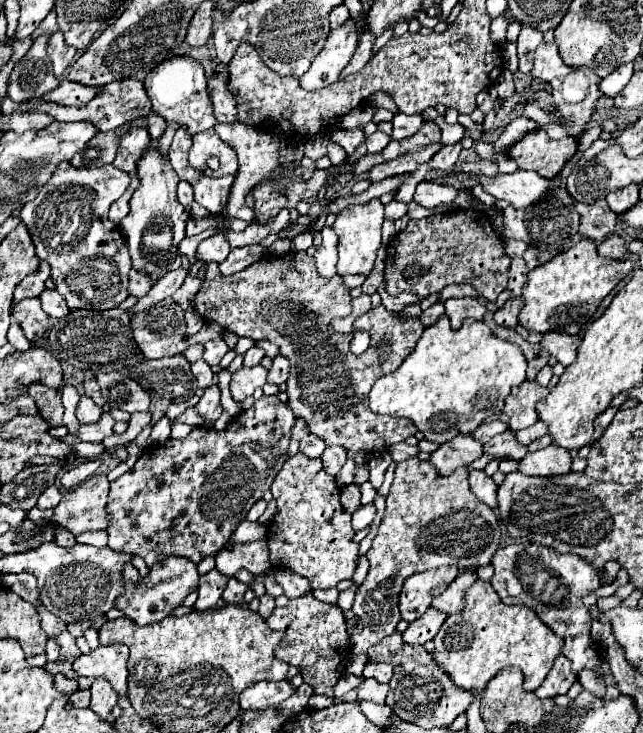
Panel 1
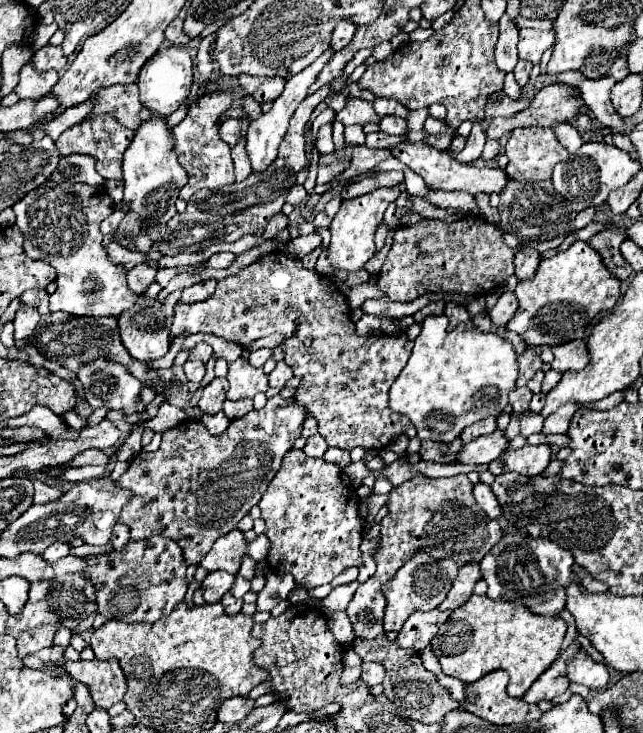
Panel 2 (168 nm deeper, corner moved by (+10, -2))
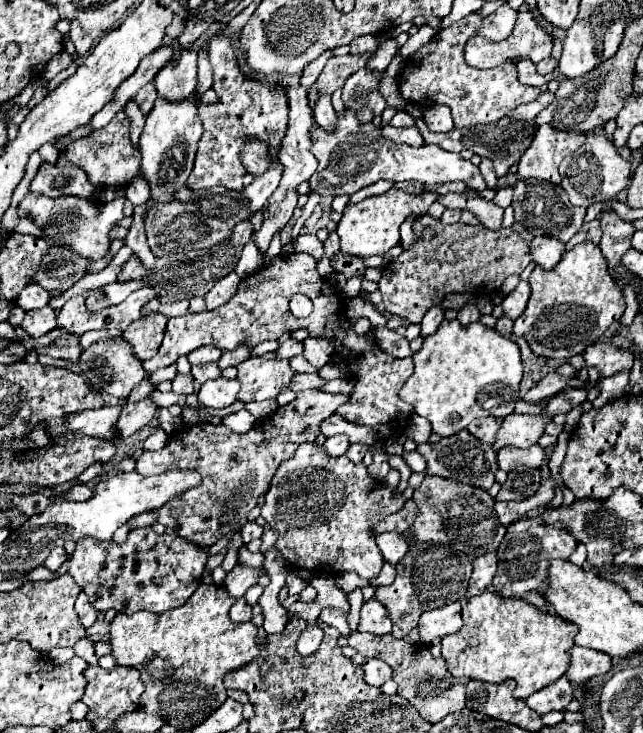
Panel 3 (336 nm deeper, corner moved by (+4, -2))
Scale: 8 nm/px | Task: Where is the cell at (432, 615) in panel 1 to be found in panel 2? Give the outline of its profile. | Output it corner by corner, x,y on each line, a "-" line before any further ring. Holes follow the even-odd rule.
432,609
432,611
416,611
412,613
404,627
398,633
396,643
404,649
414,649
414,651
422,651
430,639
436,635
436,631
440,629
440,625
450,617
450,613
440,611
440,609

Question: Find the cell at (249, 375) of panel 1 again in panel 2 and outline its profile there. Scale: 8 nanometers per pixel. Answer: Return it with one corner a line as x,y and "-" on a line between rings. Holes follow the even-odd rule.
238,359
234,363
228,363
228,399
244,399
244,397
254,397
260,391
268,389
268,375
264,369
252,367
246,359

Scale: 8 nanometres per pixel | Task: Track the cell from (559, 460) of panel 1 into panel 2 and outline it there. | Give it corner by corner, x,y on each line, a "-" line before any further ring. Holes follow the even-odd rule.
524,445
522,449
506,451
496,461
488,465
488,469
494,475
500,475
504,471
516,471
522,475
540,475
546,465
550,463
552,449
548,445

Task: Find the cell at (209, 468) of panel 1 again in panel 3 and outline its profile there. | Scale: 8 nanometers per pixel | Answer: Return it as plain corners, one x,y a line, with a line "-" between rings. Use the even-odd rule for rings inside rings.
300,391
296,399
278,407
272,417
262,421
248,433
232,433
224,425
196,423
174,431
160,451
144,451
136,461
136,471
142,477
160,475
170,469
192,469
200,473
202,483
172,497
166,505
150,511
156,515
152,529
156,533
176,533
198,547
210,547
248,521
246,515
258,505
258,499
268,493
270,481
278,465
294,455
298,445
312,443
320,435
320,423
334,415
346,403
348,395
332,395
324,391

